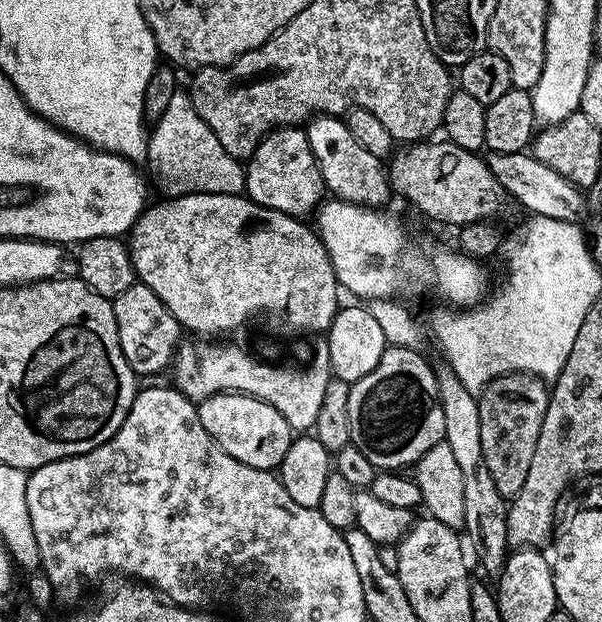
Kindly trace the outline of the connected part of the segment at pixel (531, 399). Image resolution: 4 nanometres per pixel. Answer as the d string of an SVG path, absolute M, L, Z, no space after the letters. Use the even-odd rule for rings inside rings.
M506 373L494 377L478 394L483 462L489 467L489 475L493 475L497 491L501 491L505 499L518 495L529 475L529 463L533 463L537 435L541 435L548 396L548 386L530 373Z

